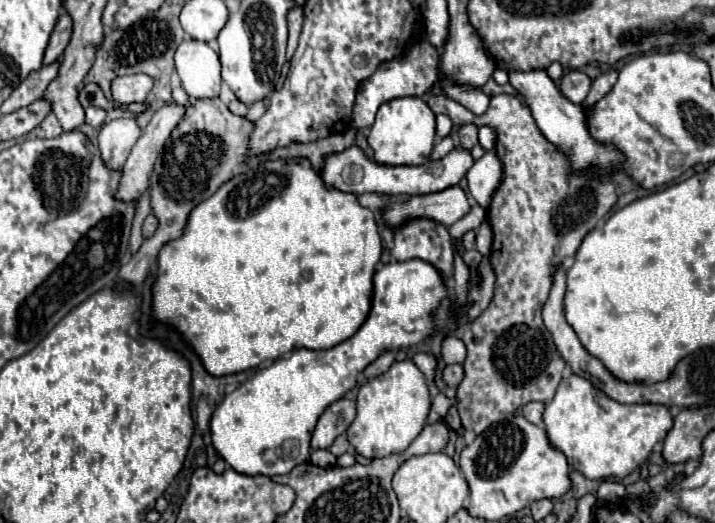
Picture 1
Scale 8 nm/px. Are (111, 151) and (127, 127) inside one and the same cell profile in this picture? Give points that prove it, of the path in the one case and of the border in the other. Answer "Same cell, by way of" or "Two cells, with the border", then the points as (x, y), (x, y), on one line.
Same cell, by way of (120, 142)

